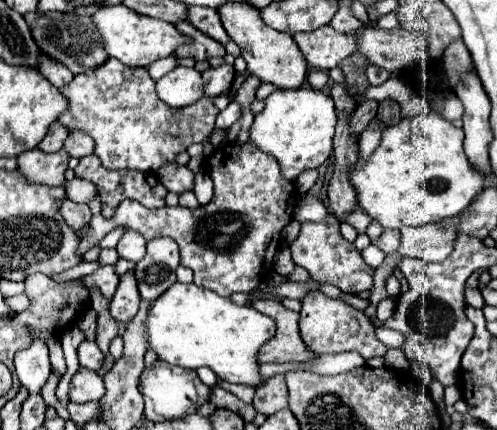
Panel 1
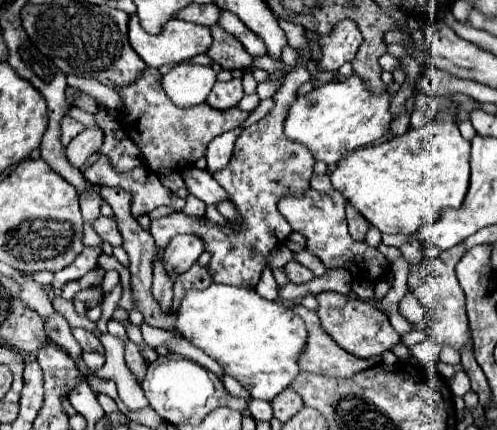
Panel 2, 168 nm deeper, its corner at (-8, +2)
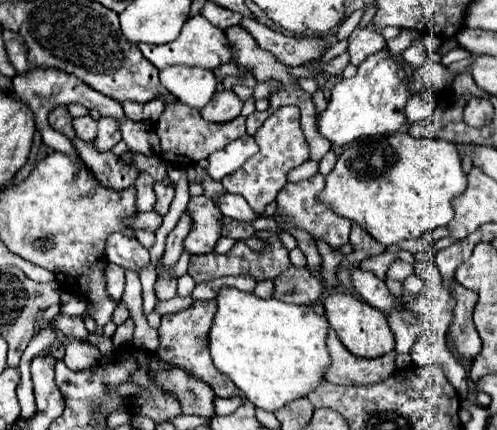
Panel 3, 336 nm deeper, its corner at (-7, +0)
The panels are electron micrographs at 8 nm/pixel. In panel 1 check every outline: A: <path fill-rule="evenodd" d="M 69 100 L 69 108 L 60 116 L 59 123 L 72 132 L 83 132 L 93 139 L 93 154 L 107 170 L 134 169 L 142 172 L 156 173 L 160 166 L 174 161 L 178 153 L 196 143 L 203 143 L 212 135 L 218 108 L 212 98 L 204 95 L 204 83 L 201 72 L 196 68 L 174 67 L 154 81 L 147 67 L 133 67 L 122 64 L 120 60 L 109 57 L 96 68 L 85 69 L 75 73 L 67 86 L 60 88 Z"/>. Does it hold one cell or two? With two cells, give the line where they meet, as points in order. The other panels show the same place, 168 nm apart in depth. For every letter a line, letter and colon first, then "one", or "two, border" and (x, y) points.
A: two, border (155, 81), (154, 89), (157, 95), (171, 107), (183, 107), (194, 103), (204, 96)

